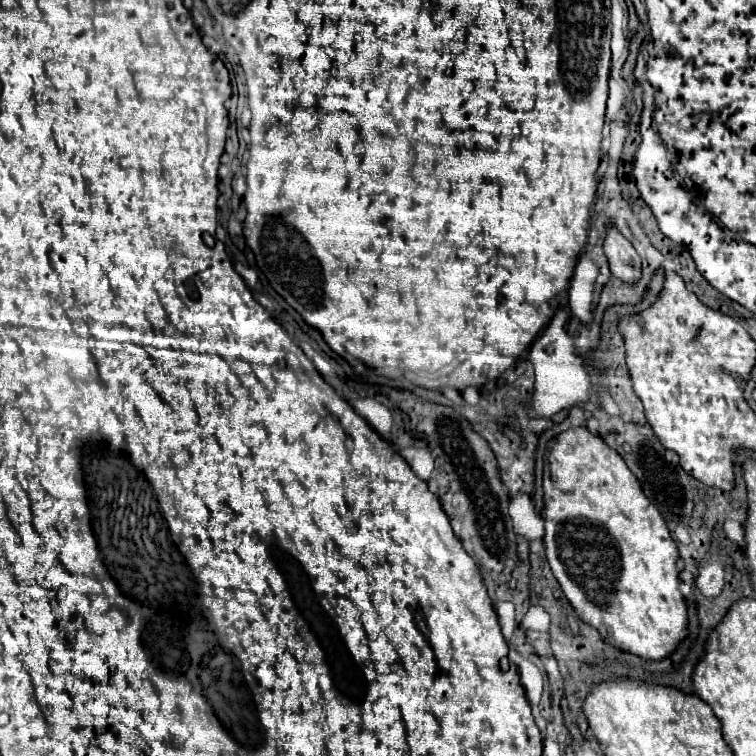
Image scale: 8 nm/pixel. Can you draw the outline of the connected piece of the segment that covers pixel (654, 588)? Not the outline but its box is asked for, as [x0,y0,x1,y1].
[542,427,688,661]

